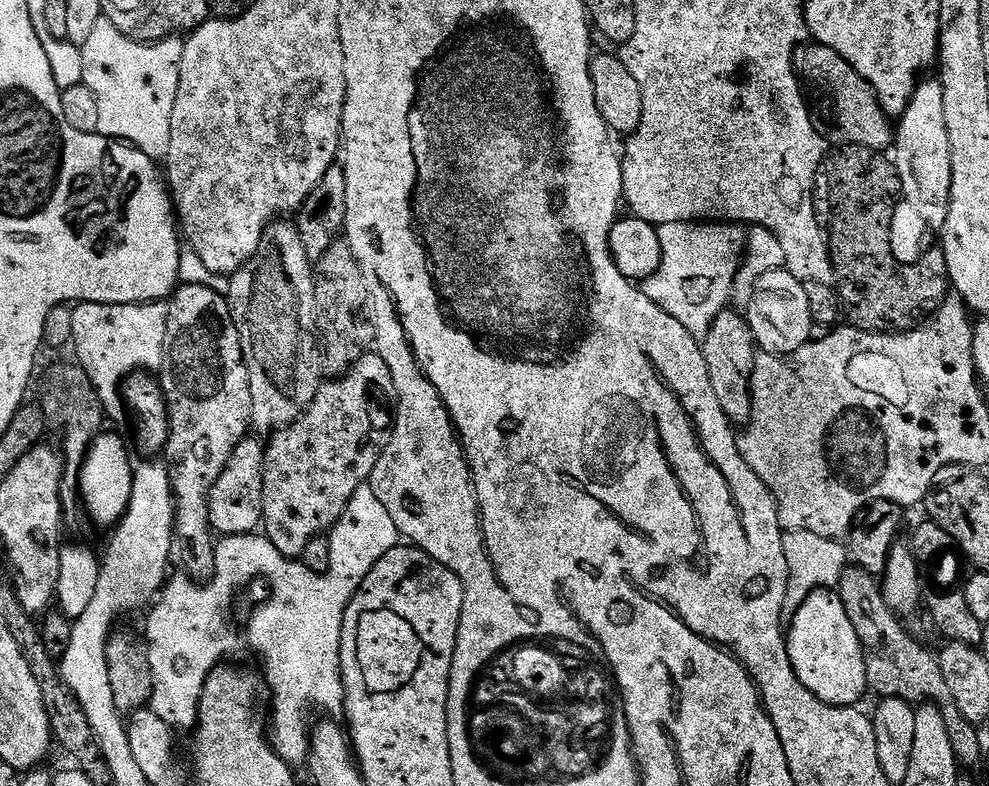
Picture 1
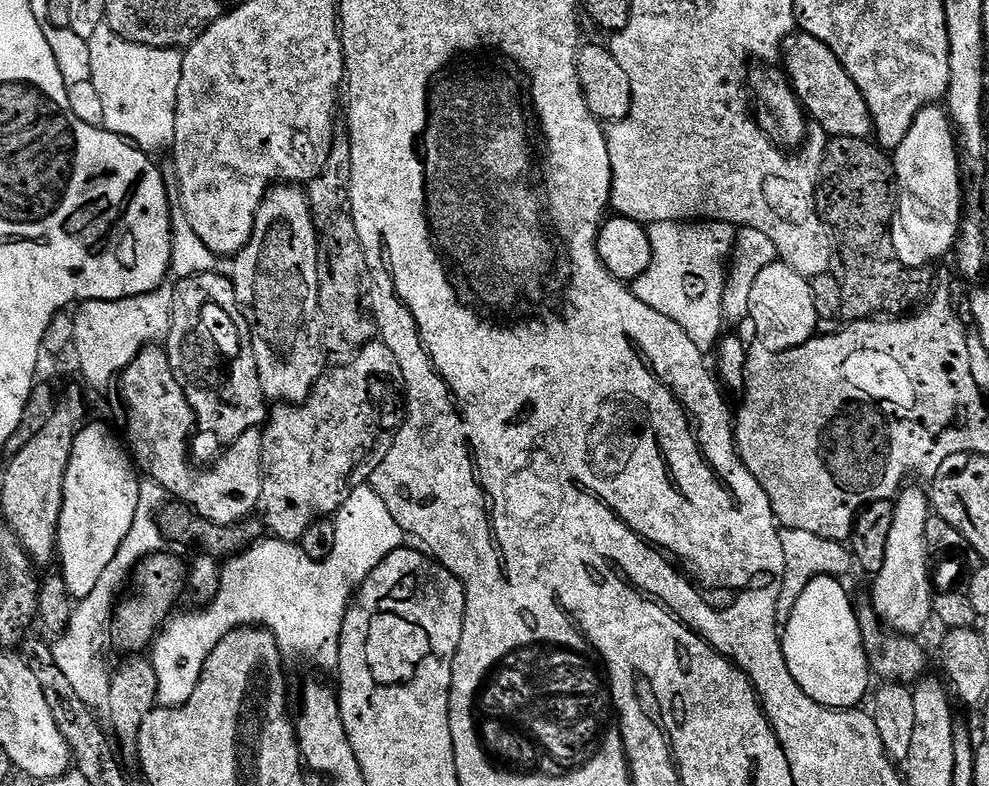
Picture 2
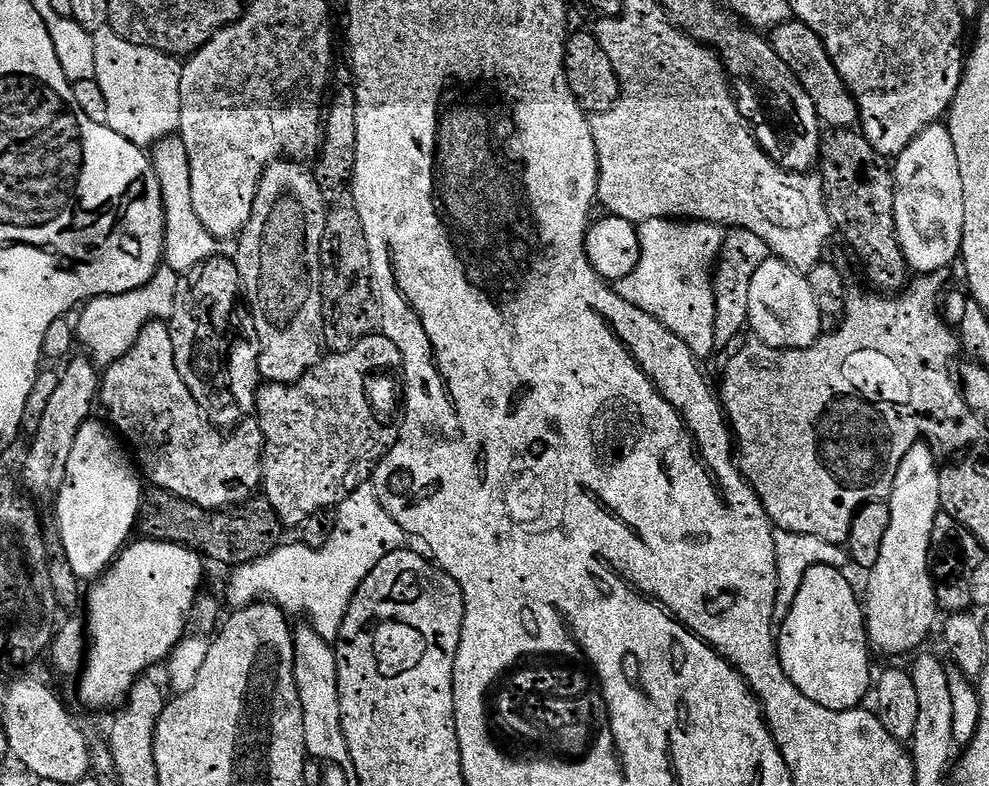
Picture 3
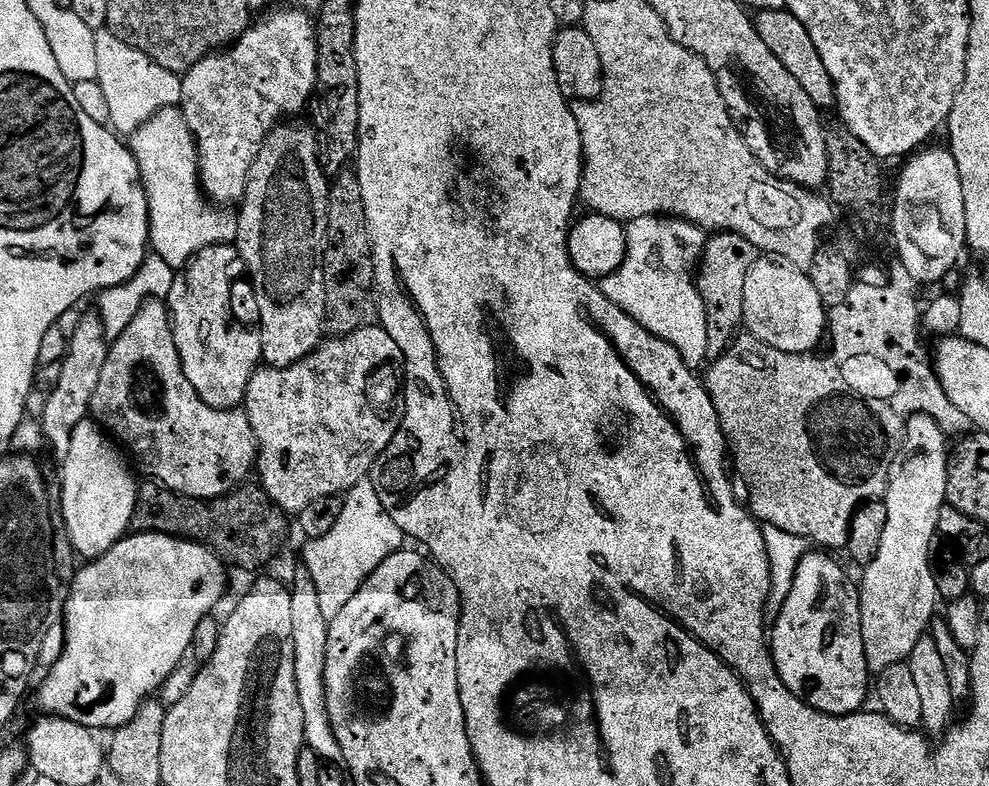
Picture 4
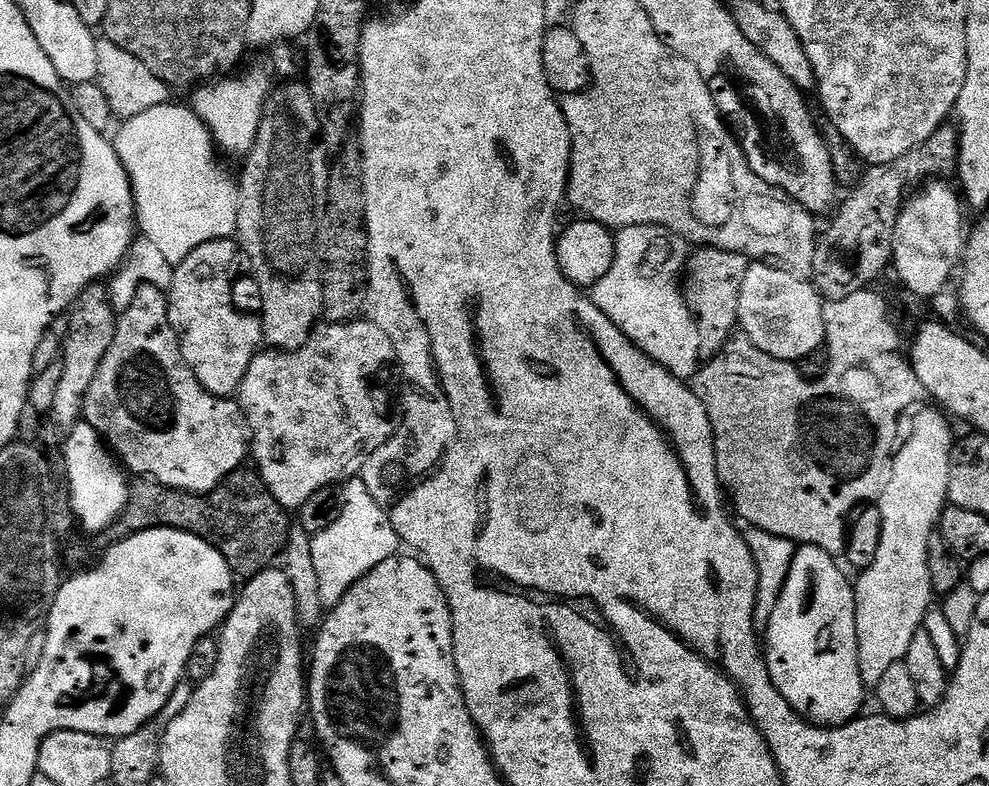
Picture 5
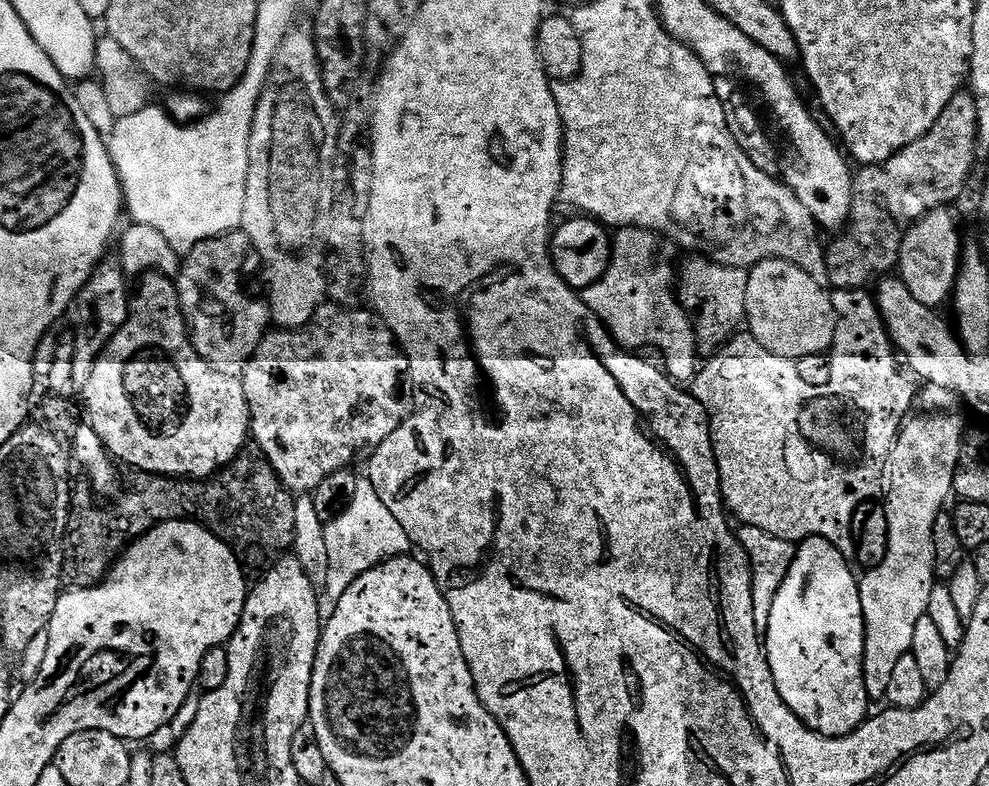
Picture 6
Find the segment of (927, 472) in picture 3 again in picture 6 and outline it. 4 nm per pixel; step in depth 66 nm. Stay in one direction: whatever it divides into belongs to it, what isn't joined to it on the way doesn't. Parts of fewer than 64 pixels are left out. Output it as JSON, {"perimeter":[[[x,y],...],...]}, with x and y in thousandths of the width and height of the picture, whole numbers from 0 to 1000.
{"perimeter":[[[934,489],[924,509],[925,527],[915,533],[896,602],[896,645],[898,649],[898,698],[886,723],[879,723],[870,738],[870,760],[874,782],[874,872],[879,892],[893,892],[900,878],[900,861],[908,837],[919,833],[924,817],[924,796],[938,781],[940,751],[948,742],[944,720],[944,659],[954,650],[959,630],[964,630],[963,609],[971,587],[971,571],[977,559],[975,529],[971,525],[973,510],[966,499],[952,491]]]}

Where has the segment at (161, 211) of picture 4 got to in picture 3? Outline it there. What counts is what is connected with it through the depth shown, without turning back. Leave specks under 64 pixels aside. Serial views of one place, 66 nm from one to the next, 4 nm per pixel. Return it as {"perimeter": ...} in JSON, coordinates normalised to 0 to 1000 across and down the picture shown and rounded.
{"perimeter":[[[180,173],[169,174],[159,179],[154,191],[155,214],[161,229],[165,247],[166,262],[166,323],[167,340],[177,346],[189,349],[206,331],[213,330],[221,322],[221,307],[200,281],[192,253],[191,198],[187,183]]]}

